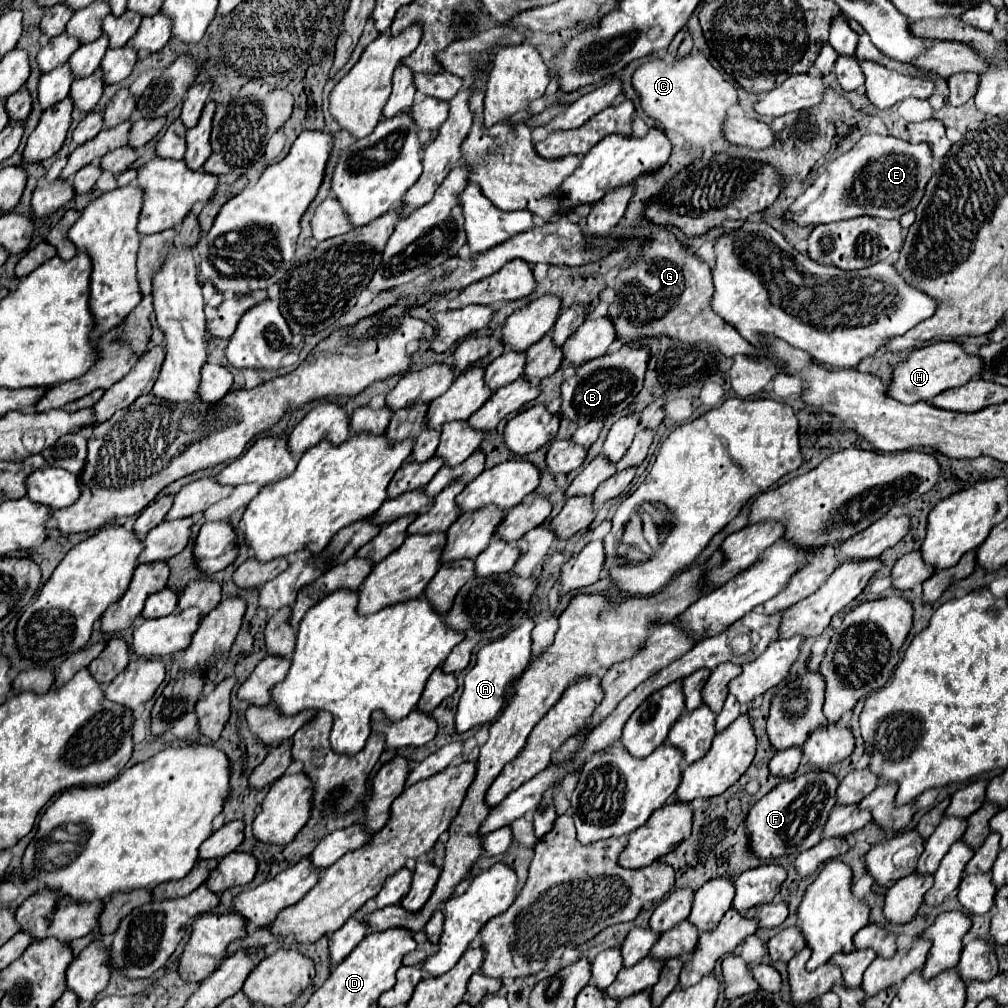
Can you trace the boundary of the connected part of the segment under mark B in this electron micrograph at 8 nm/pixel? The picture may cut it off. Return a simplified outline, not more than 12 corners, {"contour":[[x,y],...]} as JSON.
{"contour":[[650,347],[576,367],[560,413],[604,419],[644,385]]}

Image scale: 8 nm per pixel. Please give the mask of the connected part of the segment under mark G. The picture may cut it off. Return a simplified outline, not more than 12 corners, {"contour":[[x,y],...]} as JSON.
{"contour":[[666,227],[618,273],[618,337],[758,351],[712,311],[712,271]]}

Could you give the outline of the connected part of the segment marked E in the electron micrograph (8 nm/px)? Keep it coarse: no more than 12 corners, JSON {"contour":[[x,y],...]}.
{"contour":[[856,147],[790,205],[800,227],[900,219],[934,173],[930,147]]}

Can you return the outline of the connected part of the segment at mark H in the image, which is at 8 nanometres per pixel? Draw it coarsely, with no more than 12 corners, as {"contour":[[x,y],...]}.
{"contour":[[954,341],[914,349],[892,371],[888,397],[930,401],[980,375]]}

